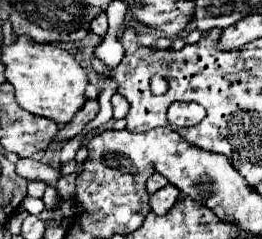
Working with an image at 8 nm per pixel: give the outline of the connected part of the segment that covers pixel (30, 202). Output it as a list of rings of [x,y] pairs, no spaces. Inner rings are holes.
[[[26,197],[26,199],[22,201],[22,207],[24,207],[28,213],[32,213],[32,215],[40,215],[40,213],[44,211],[44,201],[42,201],[42,199],[34,199],[34,197]]]

